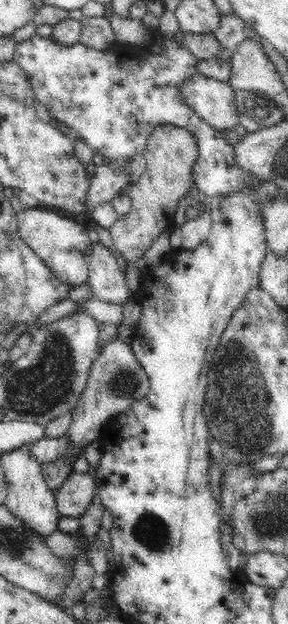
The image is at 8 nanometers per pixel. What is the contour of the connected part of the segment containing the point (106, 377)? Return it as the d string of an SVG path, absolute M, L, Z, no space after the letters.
M115 338L112 341L105 342L99 348L98 356L90 367L87 385L82 391L79 401L75 404L72 422L67 429L67 433L65 433L67 444L69 444L67 455L57 457L51 463L41 463L43 478L45 478L47 488L52 493L57 493L67 476L73 471L74 455L79 450L83 451L86 445L95 441L103 428L109 424L109 421L119 413L123 413L133 401L143 399L149 393L149 389L149 376L141 368L141 364L137 362L137 358L133 356L129 344L120 338Z

